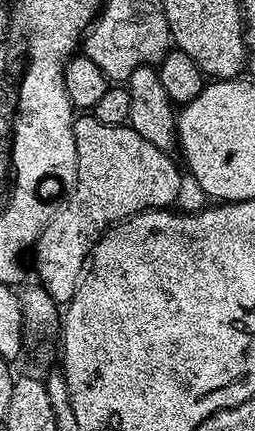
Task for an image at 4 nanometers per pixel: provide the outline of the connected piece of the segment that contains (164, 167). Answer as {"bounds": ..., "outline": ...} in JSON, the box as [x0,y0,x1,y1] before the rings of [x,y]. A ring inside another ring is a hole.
{"bounds":[32,113,183,304],"outline":[[[83,113],[74,120],[74,143],[78,153],[78,179],[74,191],[70,193],[62,211],[50,221],[48,228],[44,228],[44,232],[32,247],[34,270],[38,273],[37,281],[58,304],[69,303],[70,297],[76,292],[94,246],[110,227],[145,210],[164,210],[173,207],[175,205],[173,202],[177,200],[178,193],[182,190],[183,171],[179,163],[177,161],[174,163],[170,159],[171,155],[156,148],[156,144],[148,144],[148,140],[144,140],[144,136],[140,136],[140,132],[136,132],[128,124],[124,126],[100,124],[100,120],[96,120],[93,113]]]}

